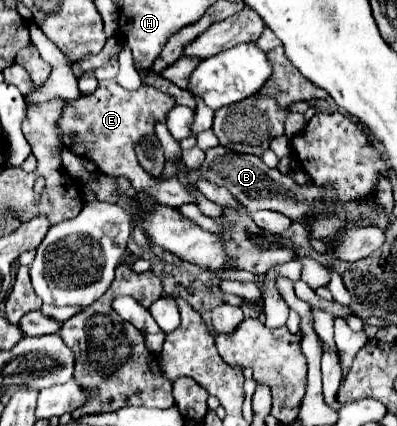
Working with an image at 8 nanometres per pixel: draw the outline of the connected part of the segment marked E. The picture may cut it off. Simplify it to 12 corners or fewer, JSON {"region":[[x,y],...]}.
{"region":[[115,80],[65,102],[63,146],[135,192],[179,208],[177,178],[143,170],[135,144],[175,98]]}

